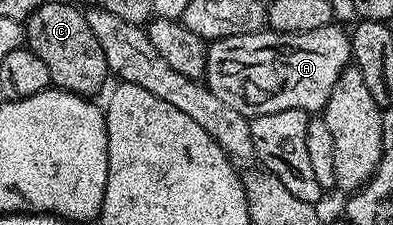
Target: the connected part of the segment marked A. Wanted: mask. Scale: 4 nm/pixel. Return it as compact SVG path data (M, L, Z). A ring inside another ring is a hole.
M339 23L298 34L261 30L214 40L208 44L206 83L214 95L243 116L278 114L278 110L319 113L334 90L334 82L349 67L352 41Z

